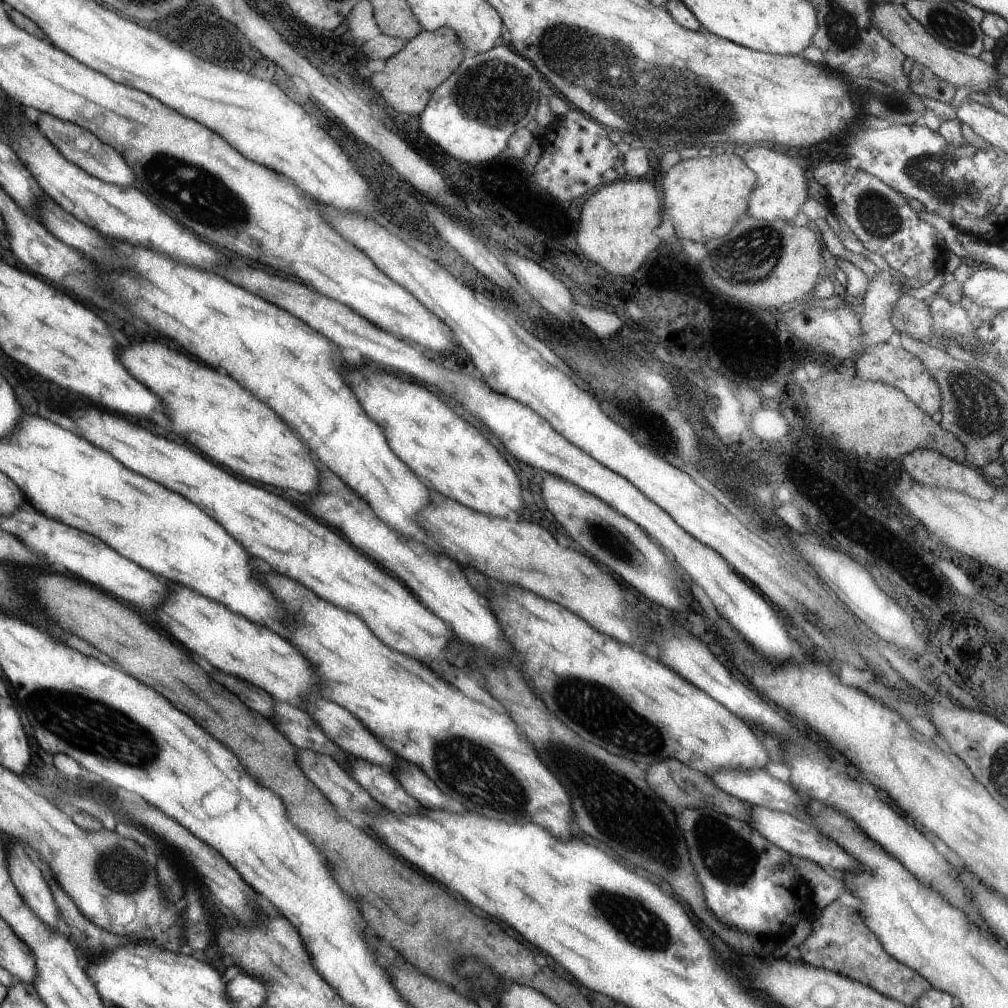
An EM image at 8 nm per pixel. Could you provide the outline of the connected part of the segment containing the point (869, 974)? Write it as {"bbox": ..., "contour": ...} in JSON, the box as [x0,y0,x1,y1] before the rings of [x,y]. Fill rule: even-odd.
{"bbox":[796,899,932,1006],"contour":[[[834,899],[821,908],[820,914],[812,920],[809,935],[796,947],[808,964],[822,966],[826,970],[830,968],[836,974],[860,980],[862,984],[878,990],[884,996],[904,1002],[906,1006],[915,1006],[919,996],[932,988],[931,984],[915,970],[894,960],[884,950],[876,935],[866,928],[852,907],[847,907],[838,899]]]}

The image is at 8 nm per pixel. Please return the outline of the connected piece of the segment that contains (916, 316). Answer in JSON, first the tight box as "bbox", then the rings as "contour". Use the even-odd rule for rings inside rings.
{"bbox":[892,295,933,342],"contour":[[[902,295],[892,307],[892,322],[898,332],[904,331],[923,342],[932,342],[933,314],[930,301]]]}

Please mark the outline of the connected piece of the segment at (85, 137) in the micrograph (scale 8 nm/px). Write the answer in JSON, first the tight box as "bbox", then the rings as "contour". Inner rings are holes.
{"bbox":[36,112,134,186],"contour":[[[38,112],[36,126],[40,126],[40,130],[44,130],[46,138],[58,150],[62,150],[62,154],[64,154],[64,158],[68,158],[68,162],[76,162],[82,170],[88,170],[88,174],[96,174],[96,178],[104,178],[104,182],[112,182],[112,184],[118,184],[118,186],[130,186],[134,182],[134,172],[122,160],[122,156],[114,148],[102,144],[92,132],[88,132],[88,130],[84,130],[84,128],[72,124],[72,122],[58,120],[58,118],[44,114],[44,112]]]}

